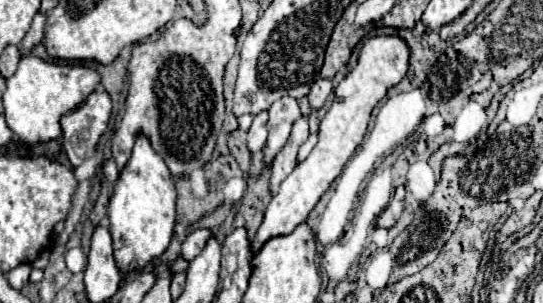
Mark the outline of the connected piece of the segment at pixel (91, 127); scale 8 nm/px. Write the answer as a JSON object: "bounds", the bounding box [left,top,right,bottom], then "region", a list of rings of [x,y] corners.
{"bounds":[62,92,110,166],"region":[[[92,92],[84,104],[62,116],[62,148],[72,166],[92,158],[96,142],[110,120],[110,110],[110,96],[106,92]]]}

